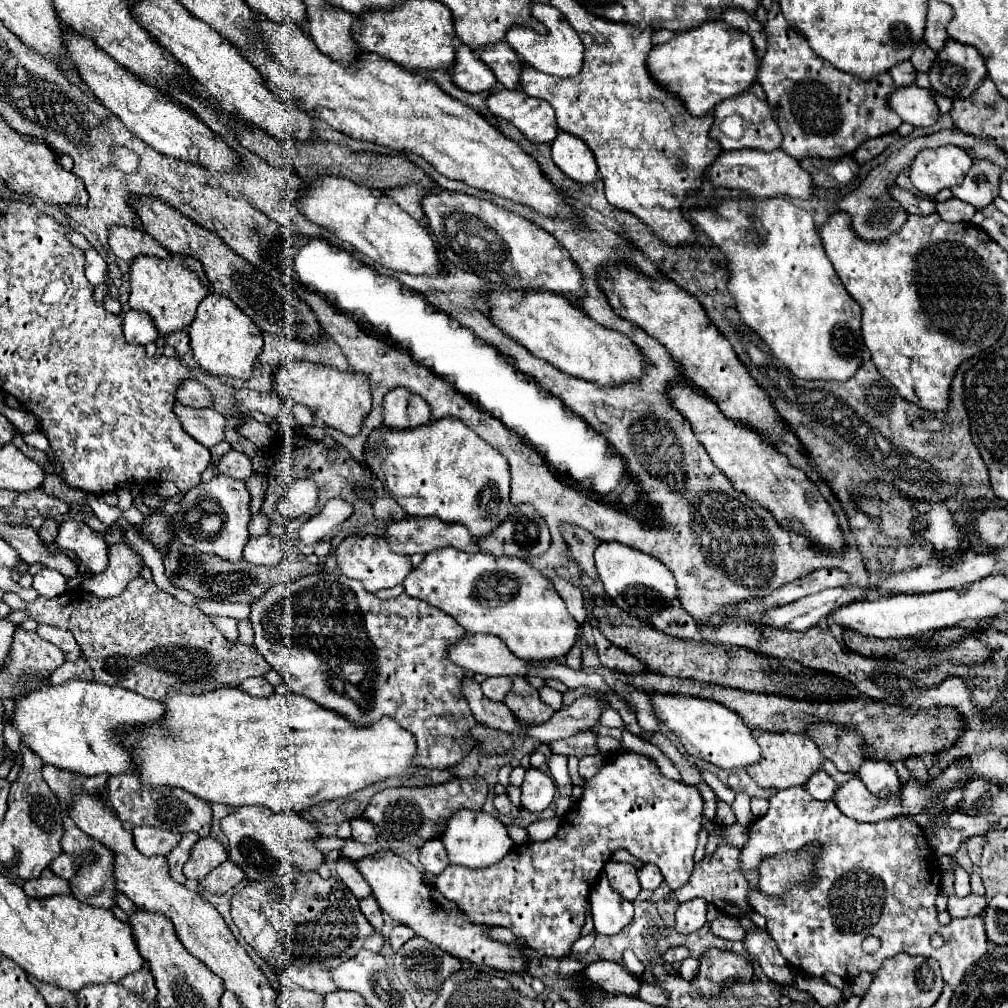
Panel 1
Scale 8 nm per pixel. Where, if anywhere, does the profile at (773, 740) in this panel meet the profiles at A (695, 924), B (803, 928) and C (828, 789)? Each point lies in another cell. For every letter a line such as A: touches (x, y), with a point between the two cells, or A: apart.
A: apart
B: touches (790, 787)
C: touches (811, 776)

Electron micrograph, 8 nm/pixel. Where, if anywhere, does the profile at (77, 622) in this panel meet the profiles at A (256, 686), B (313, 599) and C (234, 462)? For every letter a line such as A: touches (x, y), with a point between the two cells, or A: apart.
A: touches (250, 677)
B: touches (262, 656)
C: apart

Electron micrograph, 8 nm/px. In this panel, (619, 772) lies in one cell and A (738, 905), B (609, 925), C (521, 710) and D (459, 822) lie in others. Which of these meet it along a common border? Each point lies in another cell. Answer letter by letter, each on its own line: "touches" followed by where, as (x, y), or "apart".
A: touches (687, 880)
B: touches (590, 891)
C: apart
D: touches (485, 866)

